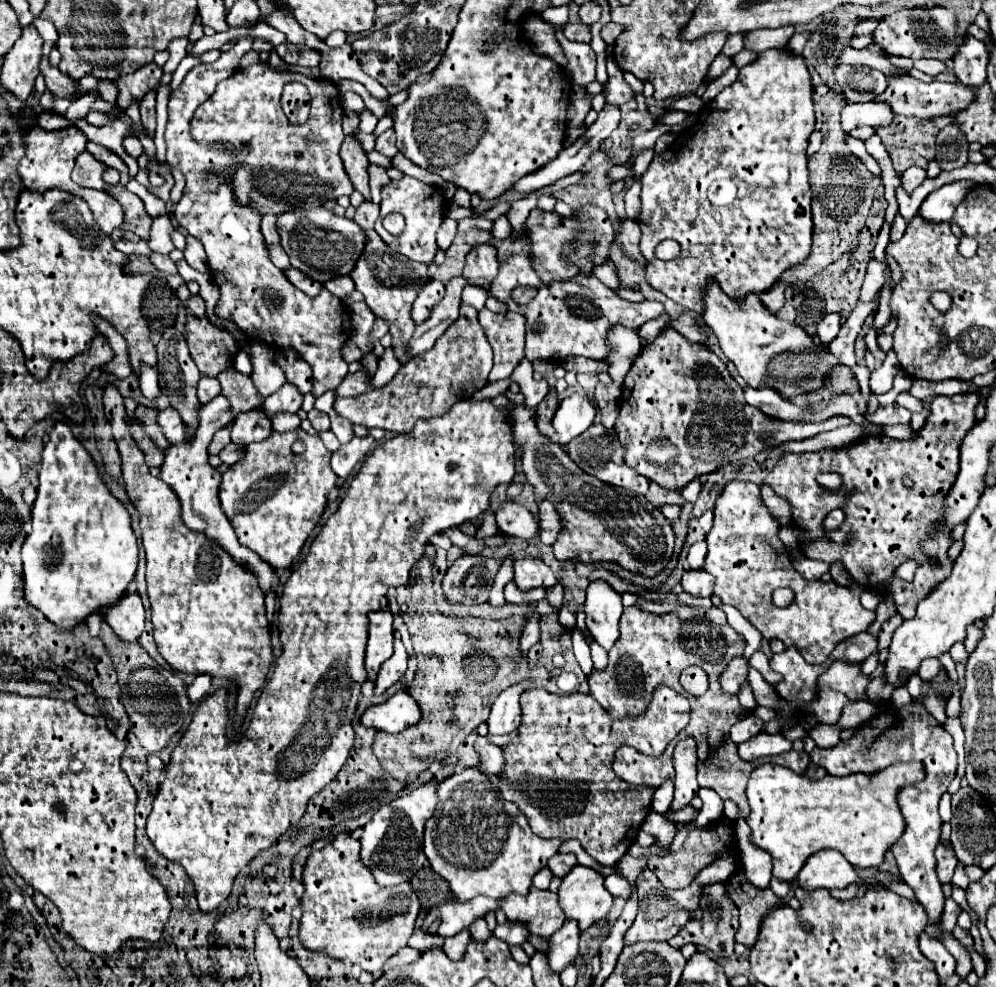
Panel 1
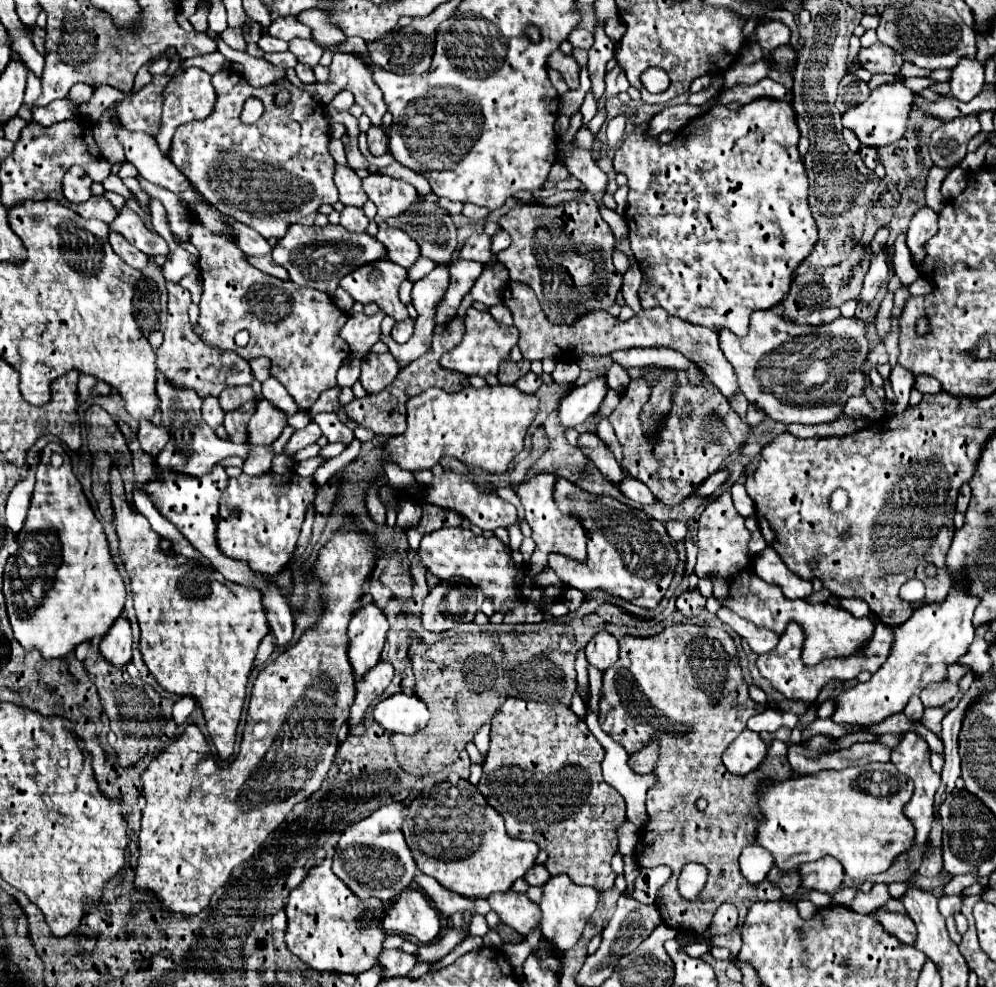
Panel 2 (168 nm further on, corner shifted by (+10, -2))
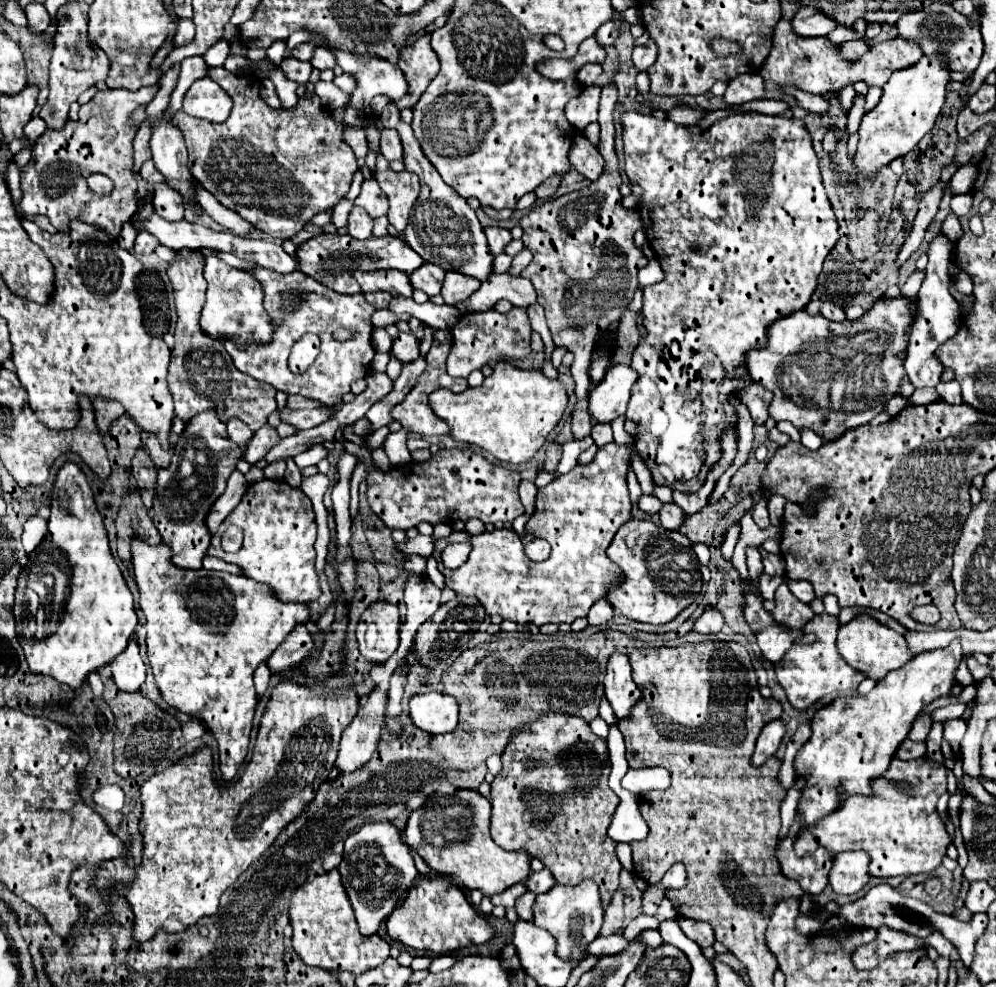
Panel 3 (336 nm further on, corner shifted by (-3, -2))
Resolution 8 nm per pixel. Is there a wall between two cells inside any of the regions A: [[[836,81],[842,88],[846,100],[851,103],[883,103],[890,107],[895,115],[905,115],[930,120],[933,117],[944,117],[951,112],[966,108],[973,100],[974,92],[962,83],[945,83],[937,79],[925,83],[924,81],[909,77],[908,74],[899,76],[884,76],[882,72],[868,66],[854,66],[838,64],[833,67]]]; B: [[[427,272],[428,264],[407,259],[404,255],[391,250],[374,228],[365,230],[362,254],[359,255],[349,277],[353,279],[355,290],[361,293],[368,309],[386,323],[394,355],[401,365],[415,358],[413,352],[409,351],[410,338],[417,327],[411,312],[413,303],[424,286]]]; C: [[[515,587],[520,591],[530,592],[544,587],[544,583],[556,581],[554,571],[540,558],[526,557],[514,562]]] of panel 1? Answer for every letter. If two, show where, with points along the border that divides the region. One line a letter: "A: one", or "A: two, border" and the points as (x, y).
A: two, border (888, 77), (885, 89), (877, 94), (873, 101)
B: one
C: one

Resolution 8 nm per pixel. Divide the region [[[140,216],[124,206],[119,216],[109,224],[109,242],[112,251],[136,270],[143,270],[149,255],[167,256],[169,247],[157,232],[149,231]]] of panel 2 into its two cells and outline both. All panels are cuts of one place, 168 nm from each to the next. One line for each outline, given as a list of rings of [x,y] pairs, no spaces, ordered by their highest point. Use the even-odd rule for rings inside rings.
[[[124,206],[119,216],[114,219],[112,224],[109,224],[109,227],[115,232],[121,233],[126,241],[138,248],[141,253],[151,256],[159,254],[167,256],[169,247],[166,240],[157,232],[149,231],[144,225],[140,216]]]
[[[110,230],[109,242],[112,251],[114,251],[114,253],[124,261],[124,263],[133,267],[133,269],[143,270],[147,266],[147,263],[149,263],[149,255],[141,253],[138,248],[129,244],[121,233],[115,232],[115,230]]]

